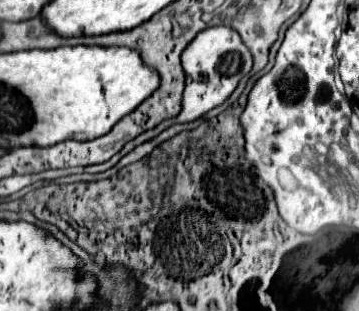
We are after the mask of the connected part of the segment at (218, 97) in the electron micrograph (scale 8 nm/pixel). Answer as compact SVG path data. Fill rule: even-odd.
M219 25L219 27L207 27L193 39L193 43L185 49L185 55L181 55L181 61L185 63L185 107L181 109L181 115L177 119L165 121L165 125L175 125L175 123L189 123L195 119L201 119L205 113L211 109L223 105L229 95L237 89L241 81L241 73L249 73L253 69L253 55L243 43L241 35L233 31L231 27Z

